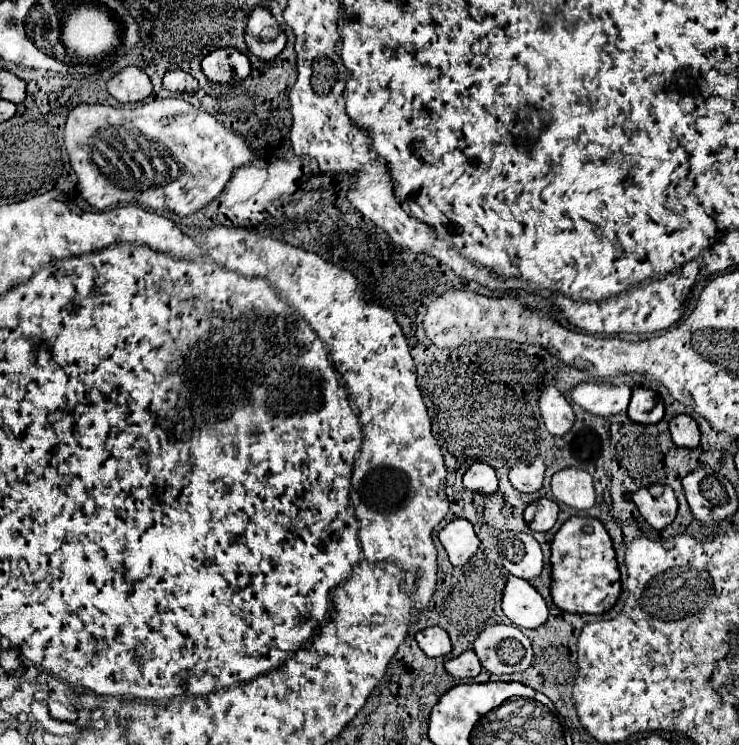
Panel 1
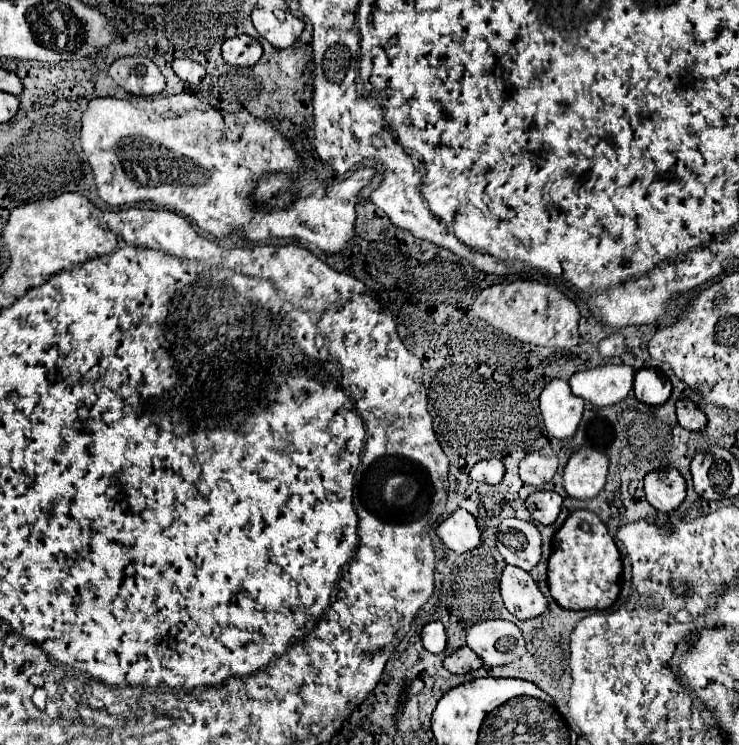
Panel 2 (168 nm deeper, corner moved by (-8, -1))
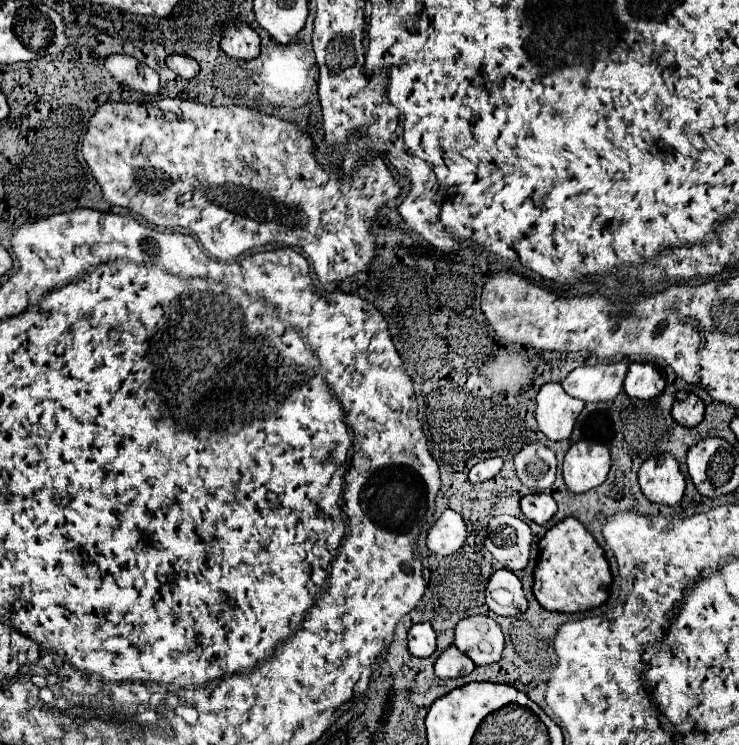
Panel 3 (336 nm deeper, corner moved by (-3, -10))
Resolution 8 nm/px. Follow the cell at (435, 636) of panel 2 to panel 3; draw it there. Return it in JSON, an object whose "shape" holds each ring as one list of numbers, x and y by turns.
{"shape":[[413,624,409,630,409,652,419,658,429,658,435,652,435,630,431,624]]}

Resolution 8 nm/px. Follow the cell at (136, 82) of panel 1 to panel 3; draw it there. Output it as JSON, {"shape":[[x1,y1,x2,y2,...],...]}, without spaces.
{"shape":[[113,54,105,60,109,74,123,86,141,94,155,96,159,92,159,76,149,66,133,60,131,56]]}

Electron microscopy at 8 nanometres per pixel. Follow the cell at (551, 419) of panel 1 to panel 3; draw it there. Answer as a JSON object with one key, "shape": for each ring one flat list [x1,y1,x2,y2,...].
{"shape":[[559,382,543,384,537,394,535,418,539,430,553,442,567,440,573,432,573,424,581,414,585,402,571,398]]}

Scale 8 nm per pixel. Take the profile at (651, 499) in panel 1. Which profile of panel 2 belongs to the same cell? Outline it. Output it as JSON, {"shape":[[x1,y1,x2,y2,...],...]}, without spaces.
{"shape":[[676,467,664,471,648,471,644,477,646,499,658,511,674,511,686,497,686,481]]}

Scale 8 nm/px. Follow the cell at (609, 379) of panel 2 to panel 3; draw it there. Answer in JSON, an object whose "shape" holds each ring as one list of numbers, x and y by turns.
{"shape":[[627,362,583,366,569,372,561,382,563,390,583,402,609,402,621,392,627,376]]}

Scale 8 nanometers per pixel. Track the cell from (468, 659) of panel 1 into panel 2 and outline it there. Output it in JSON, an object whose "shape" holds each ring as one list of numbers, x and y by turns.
{"shape":[[464,645,464,647,456,649,452,655,448,655,444,659,444,667,450,673,468,673,468,671,480,669,482,667,482,659,470,647]]}

